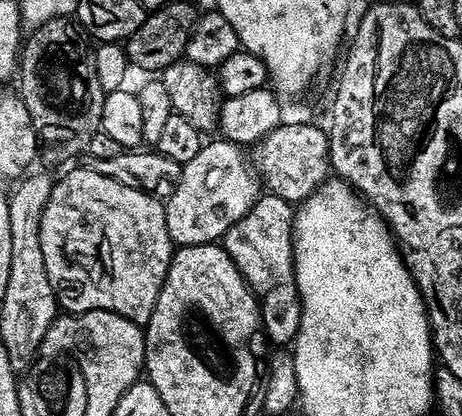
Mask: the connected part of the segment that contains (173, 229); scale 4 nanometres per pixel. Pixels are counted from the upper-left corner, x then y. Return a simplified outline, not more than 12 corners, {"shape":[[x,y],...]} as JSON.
{"shape":[[205,142],[165,200],[173,244],[221,240],[262,181],[243,146]]}

